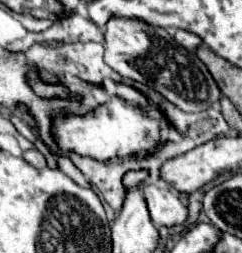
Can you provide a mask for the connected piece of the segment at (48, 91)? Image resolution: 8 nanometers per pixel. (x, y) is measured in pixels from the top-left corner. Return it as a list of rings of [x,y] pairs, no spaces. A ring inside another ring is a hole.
[[[31,69],[29,73],[29,79],[31,79],[31,85],[33,85],[33,91],[41,97],[69,97],[69,91],[63,87],[63,85],[49,85],[49,83],[43,83],[37,79],[37,69]]]

